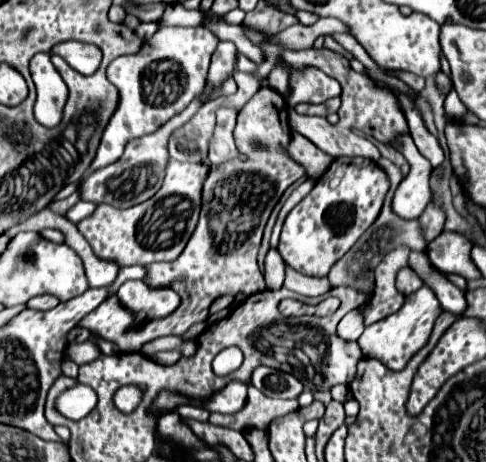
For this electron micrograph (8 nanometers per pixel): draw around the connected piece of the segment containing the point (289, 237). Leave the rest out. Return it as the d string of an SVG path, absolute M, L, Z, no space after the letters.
M364 157L334 159L314 189L288 213L278 243L282 259L304 275L326 277L330 267L358 241L364 229L376 221L388 189L390 179L376 161Z

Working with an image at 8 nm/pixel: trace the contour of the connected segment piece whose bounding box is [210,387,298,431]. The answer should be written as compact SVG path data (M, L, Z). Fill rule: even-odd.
M248 387L248 401L242 411L236 415L220 415L212 413L210 423L232 427L234 431L246 431L246 429L268 429L268 423L272 423L278 417L284 417L298 409L298 401L284 401L284 399L272 399L266 397L256 387Z

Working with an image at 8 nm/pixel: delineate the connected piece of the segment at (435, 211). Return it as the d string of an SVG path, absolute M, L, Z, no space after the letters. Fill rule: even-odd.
M430 203L424 213L420 215L420 223L424 227L424 235L428 241L432 241L442 229L444 229L444 213L434 205Z

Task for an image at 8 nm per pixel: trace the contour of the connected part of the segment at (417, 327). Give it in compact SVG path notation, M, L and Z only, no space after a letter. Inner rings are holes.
M422 285L418 291L406 295L406 301L400 307L400 311L384 317L364 329L364 333L358 339L358 345L364 353L364 357L380 359L386 367L390 367L394 371L404 369L406 363L410 361L410 357L426 345L430 331L432 331L432 325L438 319L440 311L444 311L444 309L440 309L440 301L434 295L434 291L426 285Z

